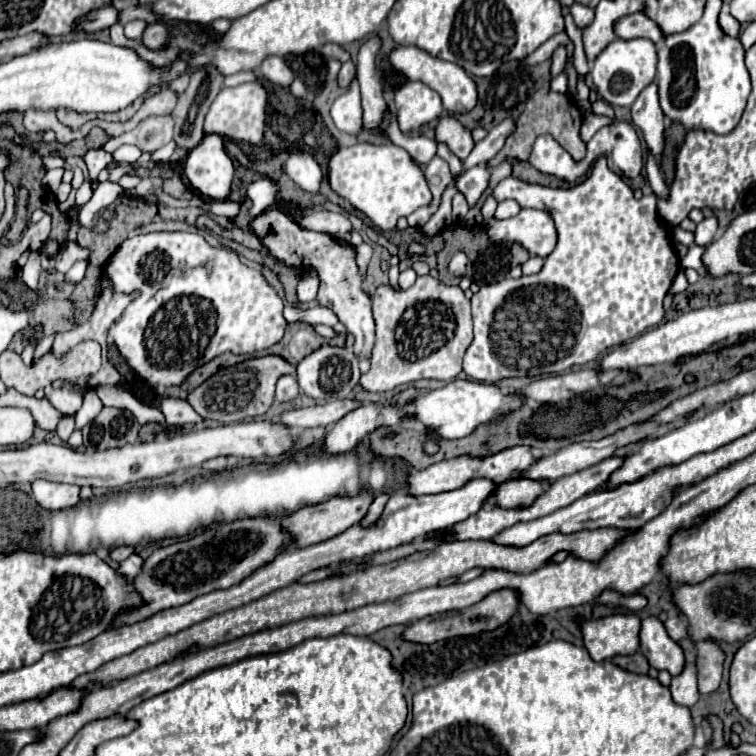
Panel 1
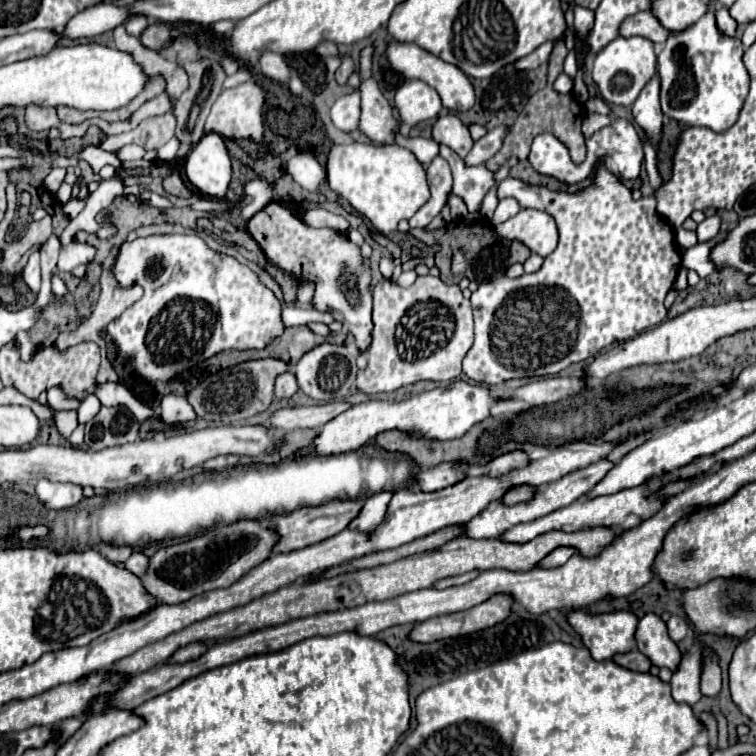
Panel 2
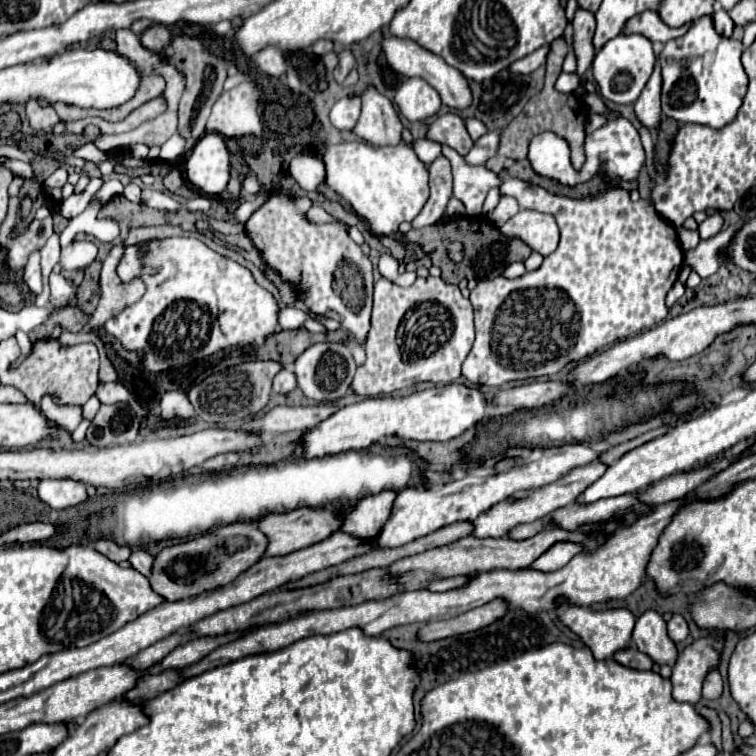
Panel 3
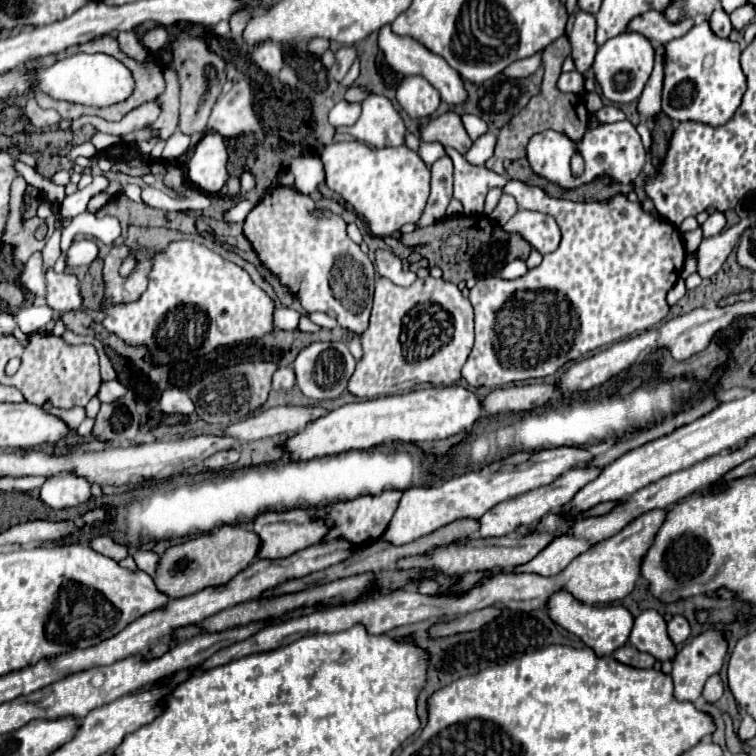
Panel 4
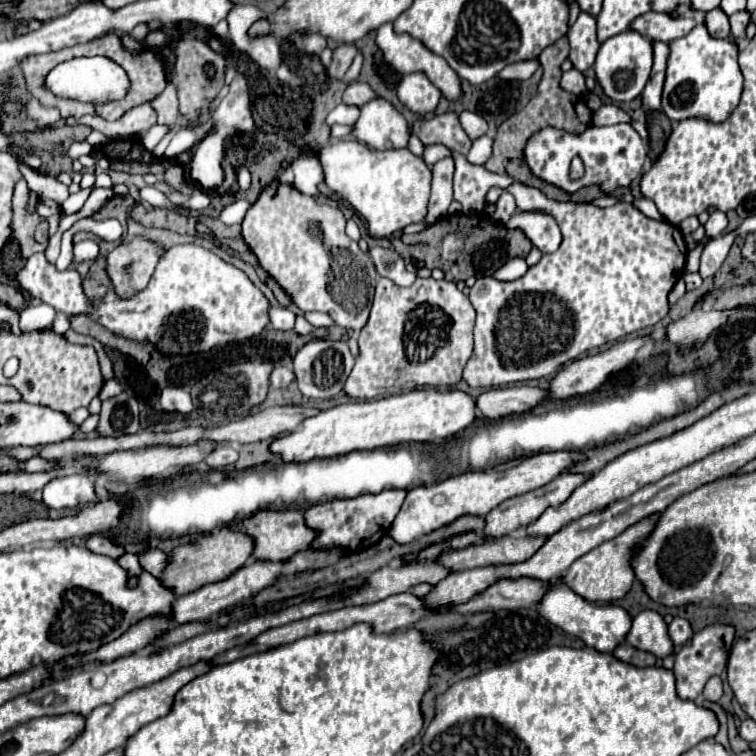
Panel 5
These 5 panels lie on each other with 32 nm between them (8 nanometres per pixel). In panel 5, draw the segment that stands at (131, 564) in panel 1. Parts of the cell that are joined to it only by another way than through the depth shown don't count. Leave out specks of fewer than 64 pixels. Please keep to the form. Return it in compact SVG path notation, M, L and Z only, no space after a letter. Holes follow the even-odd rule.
M150 550L150 552L140 556L140 564L144 564L146 572L150 572L154 576L162 576L162 572L168 564L168 556L162 550Z

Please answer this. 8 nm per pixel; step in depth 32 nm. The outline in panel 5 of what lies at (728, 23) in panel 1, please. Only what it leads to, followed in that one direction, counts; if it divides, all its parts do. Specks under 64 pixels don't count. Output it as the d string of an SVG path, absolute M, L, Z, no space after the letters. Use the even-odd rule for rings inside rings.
M714 8L714 10L706 12L704 24L706 24L708 34L710 34L712 38L728 38L728 36L730 36L728 16L724 16L724 12L722 12L720 8Z

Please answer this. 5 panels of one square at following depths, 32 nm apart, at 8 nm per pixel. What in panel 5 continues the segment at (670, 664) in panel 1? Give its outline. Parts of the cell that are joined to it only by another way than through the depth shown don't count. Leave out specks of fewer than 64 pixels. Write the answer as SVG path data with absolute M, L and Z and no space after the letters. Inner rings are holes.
M642 610L638 616L632 618L632 628L626 634L626 642L634 648L652 652L658 658L664 658L674 652L666 622L658 612L652 610Z

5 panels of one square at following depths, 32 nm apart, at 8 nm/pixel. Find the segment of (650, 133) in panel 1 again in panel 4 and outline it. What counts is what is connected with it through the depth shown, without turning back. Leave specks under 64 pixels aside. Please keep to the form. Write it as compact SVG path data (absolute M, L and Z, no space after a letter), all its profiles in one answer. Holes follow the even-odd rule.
M658 46L654 70L652 70L650 80L638 102L638 112L644 114L644 118L648 122L652 122L652 118L660 112L660 94L662 94L662 80L664 80L664 54L666 54L666 48Z

